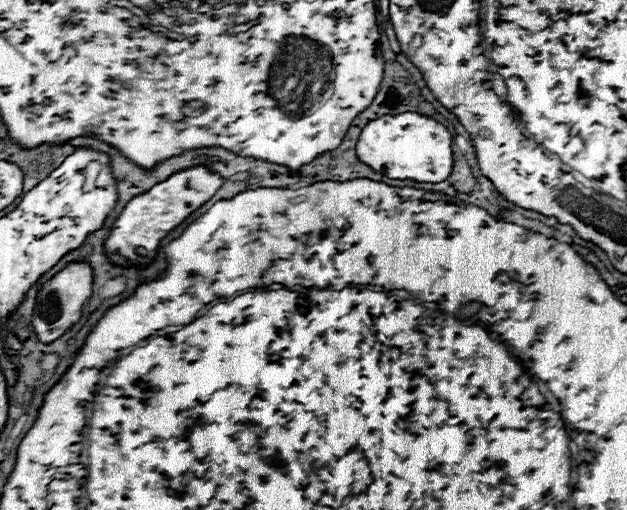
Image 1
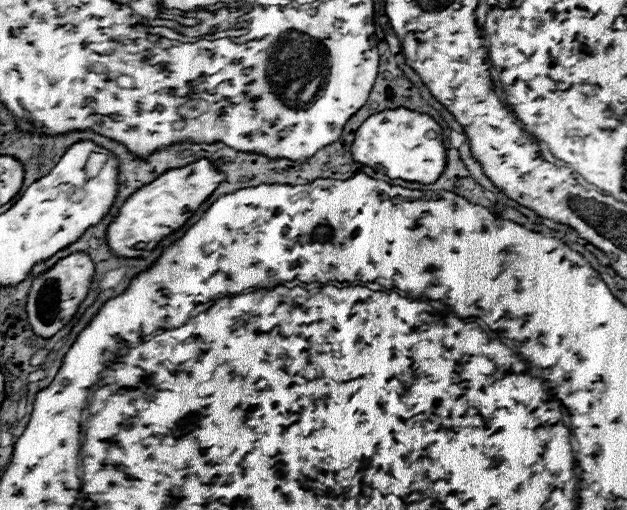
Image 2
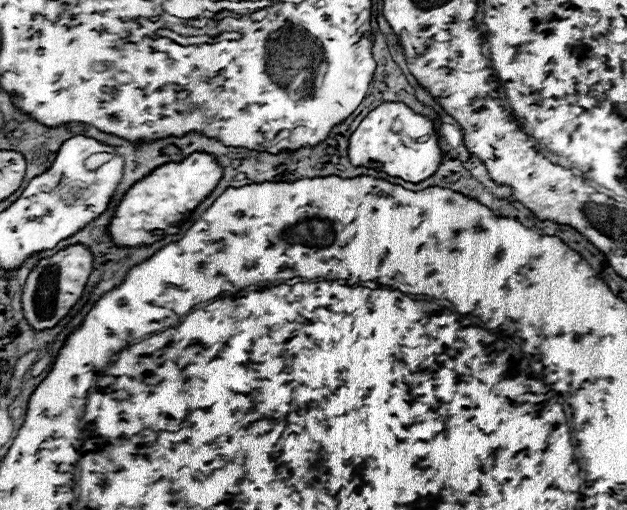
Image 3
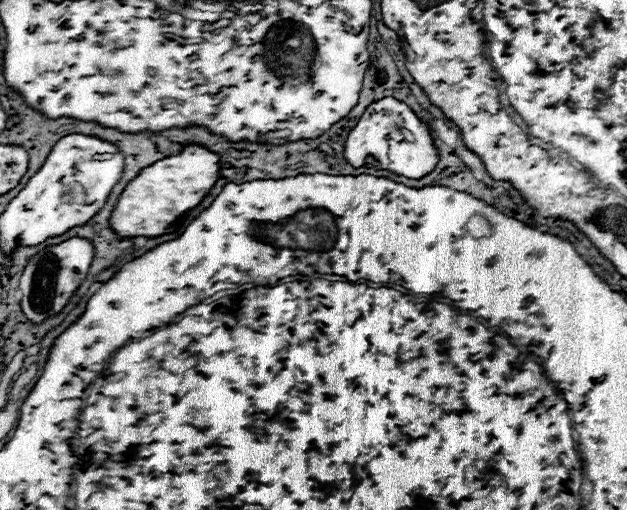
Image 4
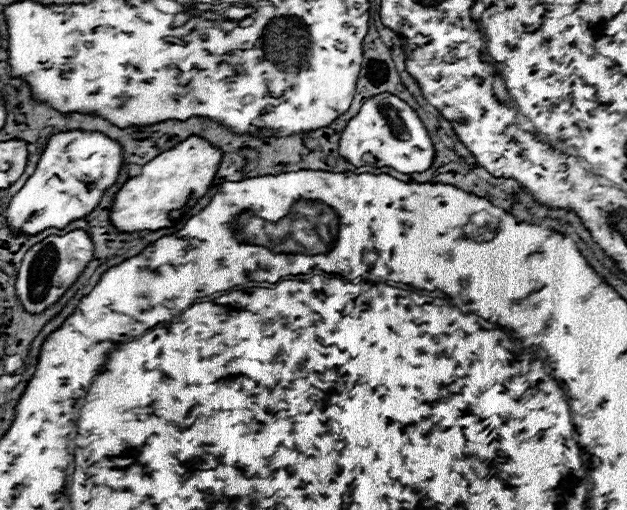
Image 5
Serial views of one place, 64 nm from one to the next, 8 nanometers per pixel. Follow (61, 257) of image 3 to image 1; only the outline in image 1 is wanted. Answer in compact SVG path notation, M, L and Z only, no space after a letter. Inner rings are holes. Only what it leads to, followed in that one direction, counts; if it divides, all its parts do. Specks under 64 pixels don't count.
M70 262L62 270L58 270L50 280L42 282L38 286L36 294L36 306L32 314L32 326L40 342L48 344L62 336L72 324L80 320L82 306L86 300L92 296L92 280L94 280L94 270L88 262Z

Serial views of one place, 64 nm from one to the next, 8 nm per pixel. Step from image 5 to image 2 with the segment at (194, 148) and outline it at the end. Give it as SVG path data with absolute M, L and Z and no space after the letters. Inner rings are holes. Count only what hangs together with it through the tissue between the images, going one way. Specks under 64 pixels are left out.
M196 160L194 164L186 164L186 168L170 168L170 172L164 172L126 198L116 220L108 226L108 246L114 254L128 258L140 254L140 244L148 246L150 252L164 236L182 228L190 214L198 210L198 206L218 188L222 180L224 172L218 172L210 160Z

